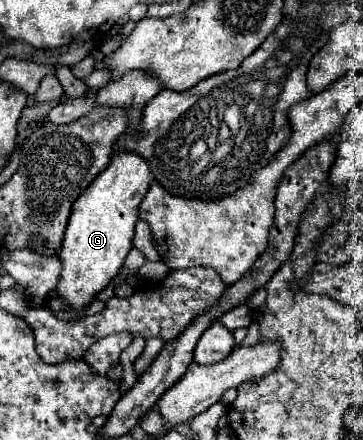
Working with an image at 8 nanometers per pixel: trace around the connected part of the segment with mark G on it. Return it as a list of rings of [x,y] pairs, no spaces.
[[[114,152],[112,164],[76,200],[62,240],[62,270],[56,284],[56,292],[66,302],[66,306],[84,310],[120,272],[124,258],[132,248],[138,206],[152,180],[154,176],[144,158],[134,152]]]

